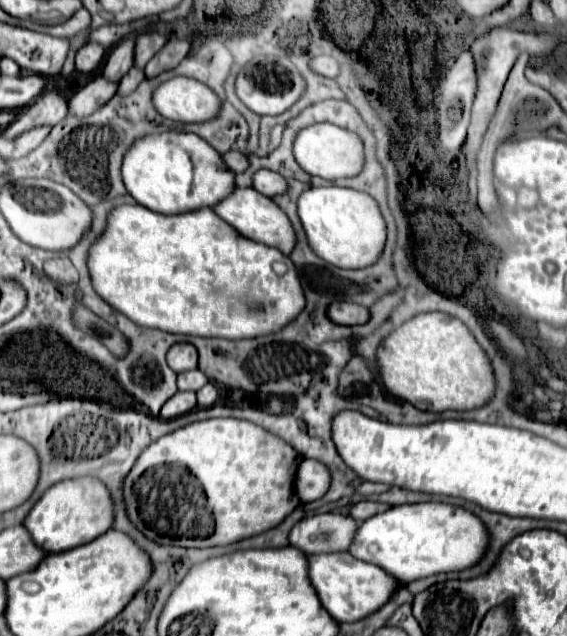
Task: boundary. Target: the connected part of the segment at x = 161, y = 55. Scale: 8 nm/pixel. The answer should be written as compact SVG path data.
M170 38L166 42L166 46L162 48L162 52L158 52L144 68L144 74L146 78L154 78L166 70L172 70L176 68L188 54L190 50L190 42L186 40L178 40L178 38Z

